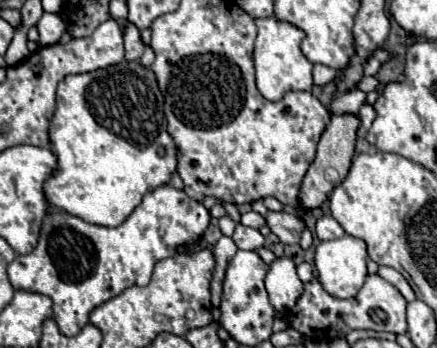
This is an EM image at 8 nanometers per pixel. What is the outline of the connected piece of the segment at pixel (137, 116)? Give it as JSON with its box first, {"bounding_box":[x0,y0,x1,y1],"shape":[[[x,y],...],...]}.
{"bounding_box":[45,61,179,227],"shape":[[[121,61],[91,73],[67,75],[57,89],[57,109],[51,119],[49,137],[59,167],[45,183],[45,197],[53,207],[89,223],[105,227],[121,225],[141,203],[141,199],[159,185],[169,183],[177,169],[179,149],[173,137],[167,133],[163,93],[157,87],[155,73],[135,61]]]}

